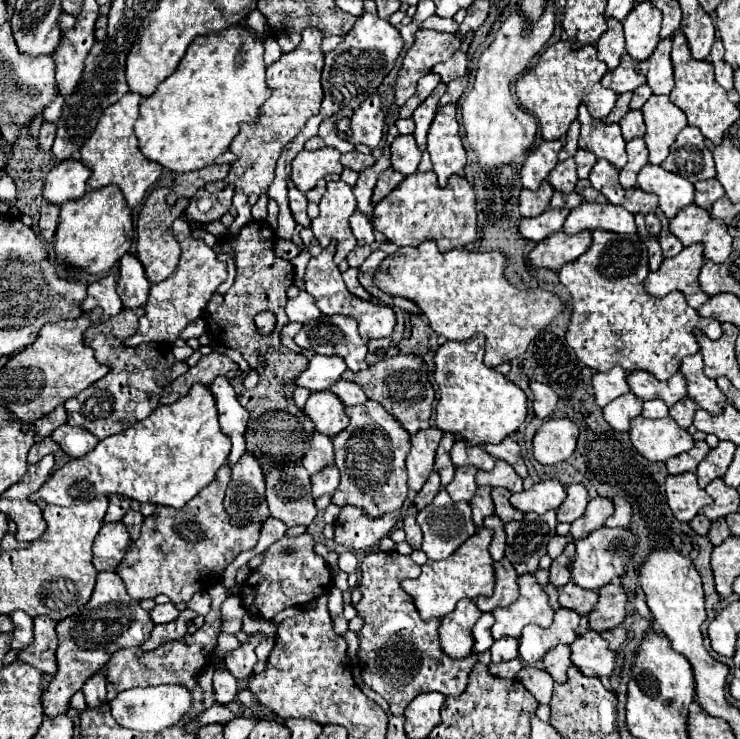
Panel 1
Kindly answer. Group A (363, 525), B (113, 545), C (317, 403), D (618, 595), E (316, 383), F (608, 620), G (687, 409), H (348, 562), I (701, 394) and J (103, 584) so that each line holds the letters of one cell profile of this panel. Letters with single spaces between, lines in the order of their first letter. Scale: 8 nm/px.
A
B
C
D F
E
G
H
I
J

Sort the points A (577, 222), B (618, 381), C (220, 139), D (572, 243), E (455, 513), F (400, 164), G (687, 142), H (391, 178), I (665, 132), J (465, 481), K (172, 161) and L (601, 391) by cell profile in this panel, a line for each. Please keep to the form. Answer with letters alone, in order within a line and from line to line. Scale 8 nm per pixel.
A
B L
C K
D
E
F
G
H
I
J

